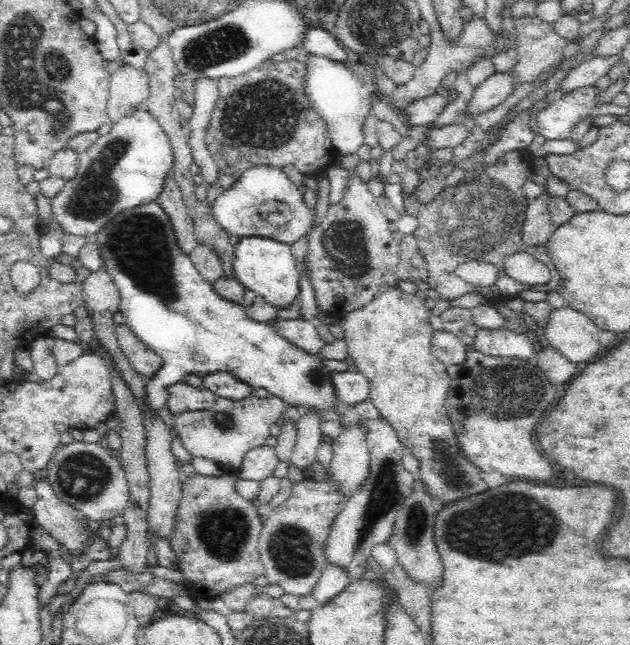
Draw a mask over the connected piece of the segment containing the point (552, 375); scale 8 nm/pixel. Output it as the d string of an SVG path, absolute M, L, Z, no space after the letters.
M552 347L543 348L541 352L536 354L534 361L548 382L554 386L564 386L578 374L578 365L566 360Z

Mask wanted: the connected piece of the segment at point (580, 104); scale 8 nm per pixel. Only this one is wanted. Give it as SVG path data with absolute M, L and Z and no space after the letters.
M580 87L566 91L560 99L536 113L538 134L545 140L570 139L572 125L590 114L597 106L596 87Z

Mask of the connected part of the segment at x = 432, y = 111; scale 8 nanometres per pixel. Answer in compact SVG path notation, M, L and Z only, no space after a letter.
M456 90L443 91L425 96L414 102L406 110L405 120L409 126L426 126L431 124L444 112L448 104L455 103L460 98L460 92Z

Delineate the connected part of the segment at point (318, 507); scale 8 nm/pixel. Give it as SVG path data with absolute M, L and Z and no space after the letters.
M307 477L295 484L292 497L272 508L263 521L258 550L269 584L279 586L284 594L292 596L311 594L327 567L323 546L331 524L345 506L346 500L325 481L316 482Z

